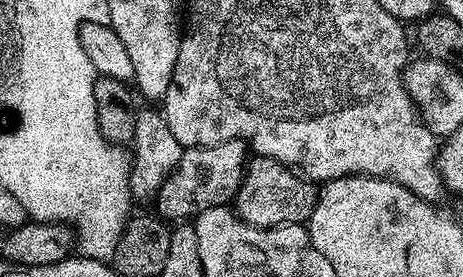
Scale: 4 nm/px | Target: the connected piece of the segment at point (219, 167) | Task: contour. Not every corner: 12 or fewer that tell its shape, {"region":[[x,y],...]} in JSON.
{"region":[[243,140],[184,149],[156,215],[189,222],[228,205],[245,177]]}

